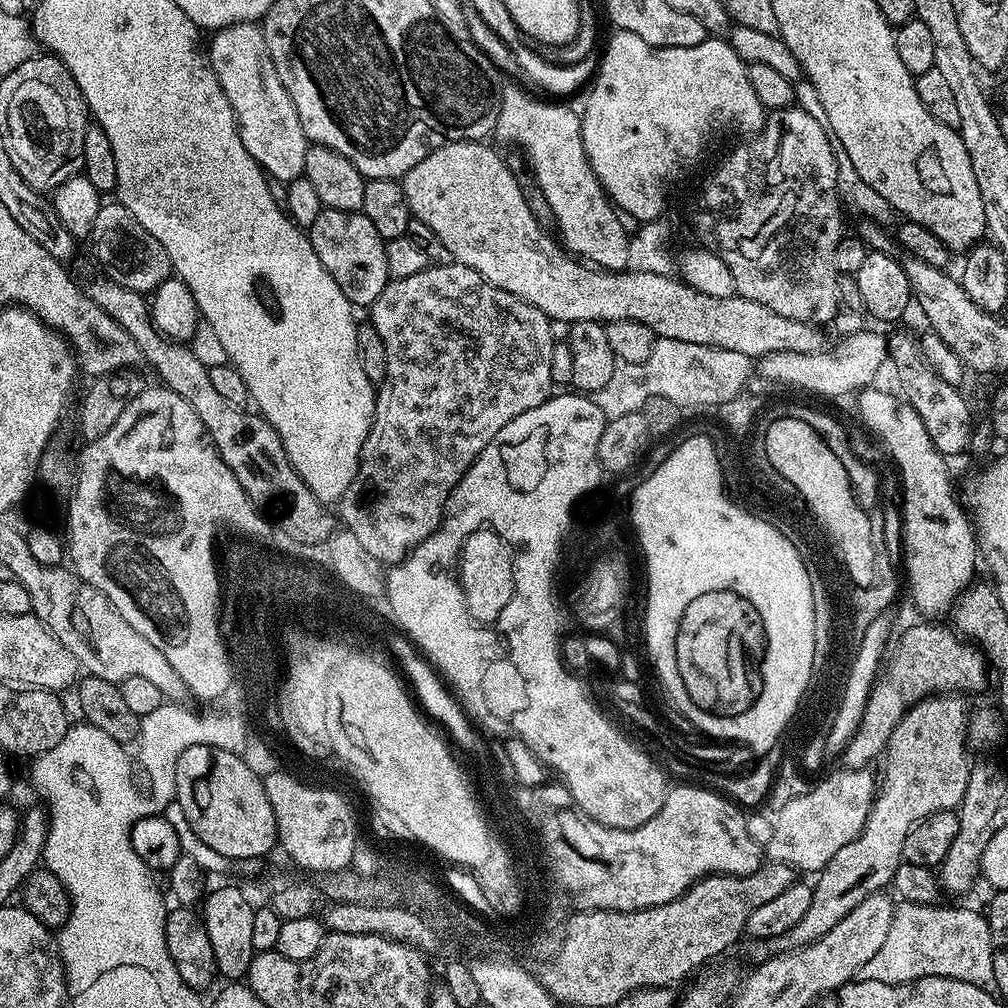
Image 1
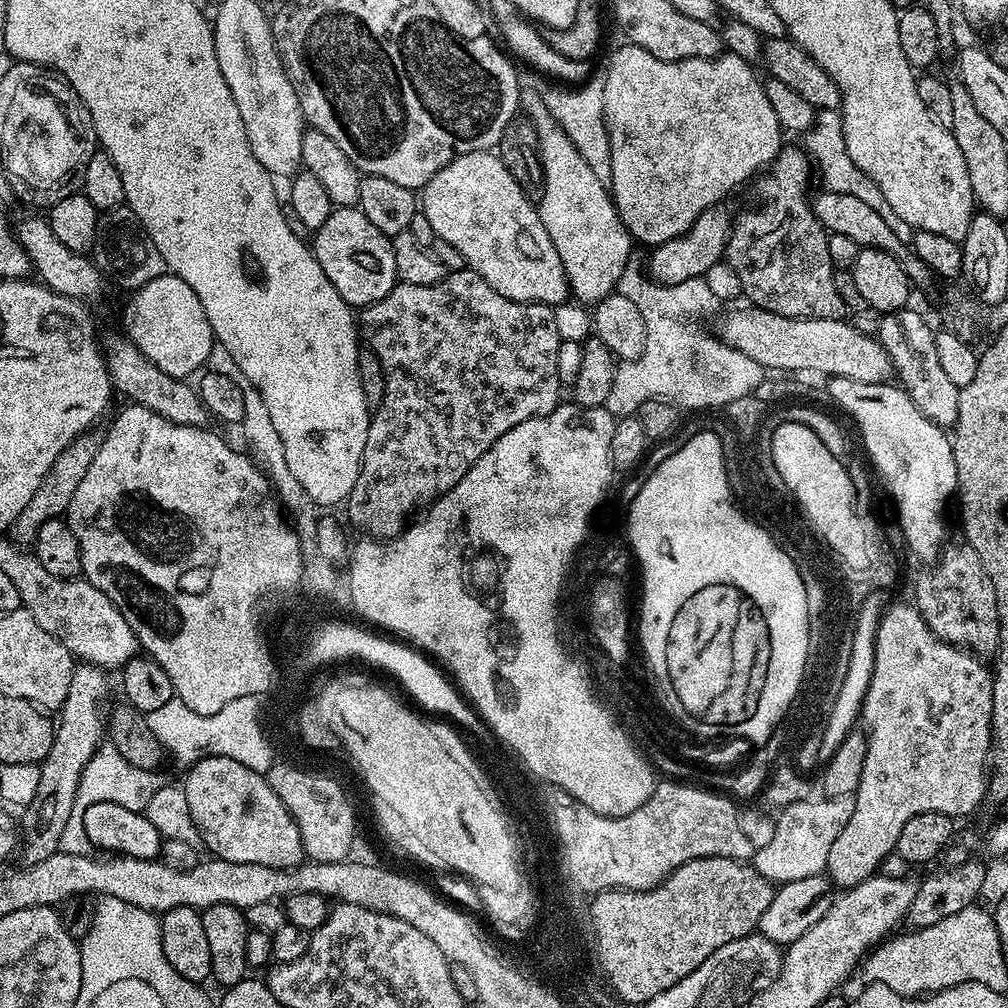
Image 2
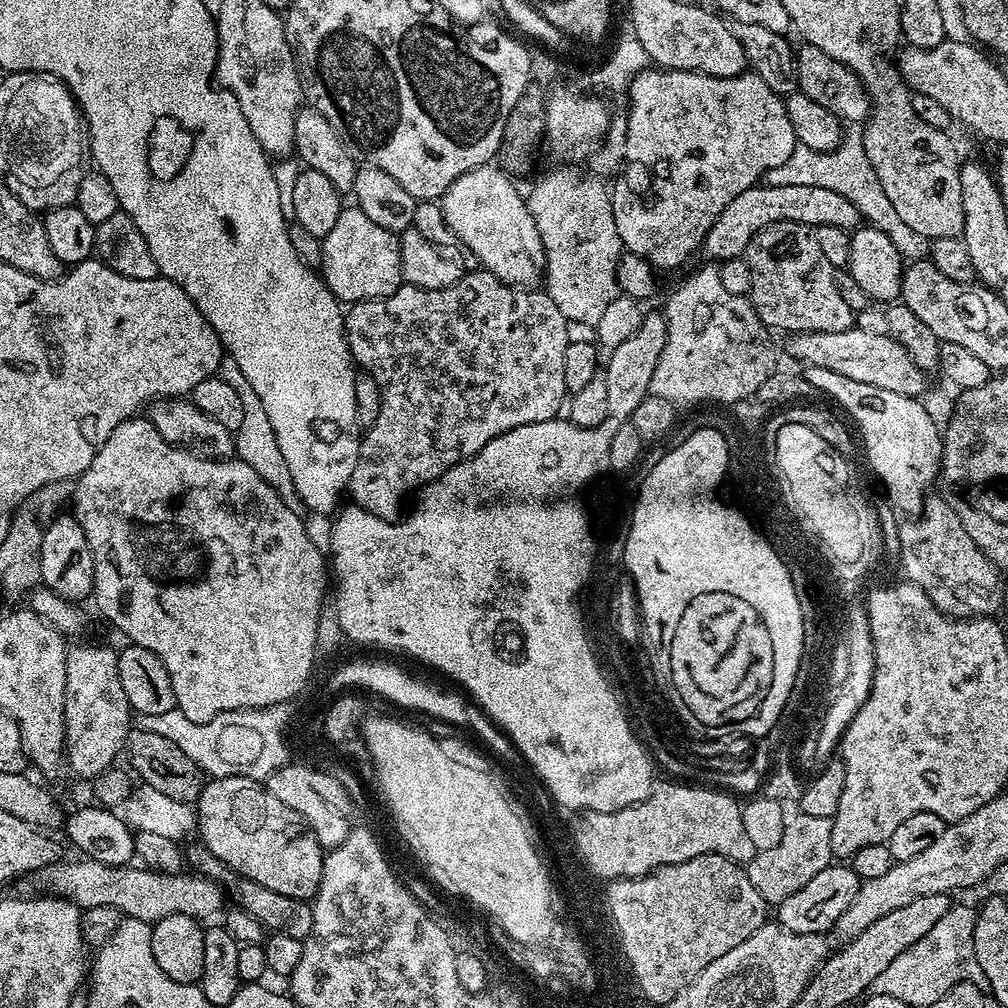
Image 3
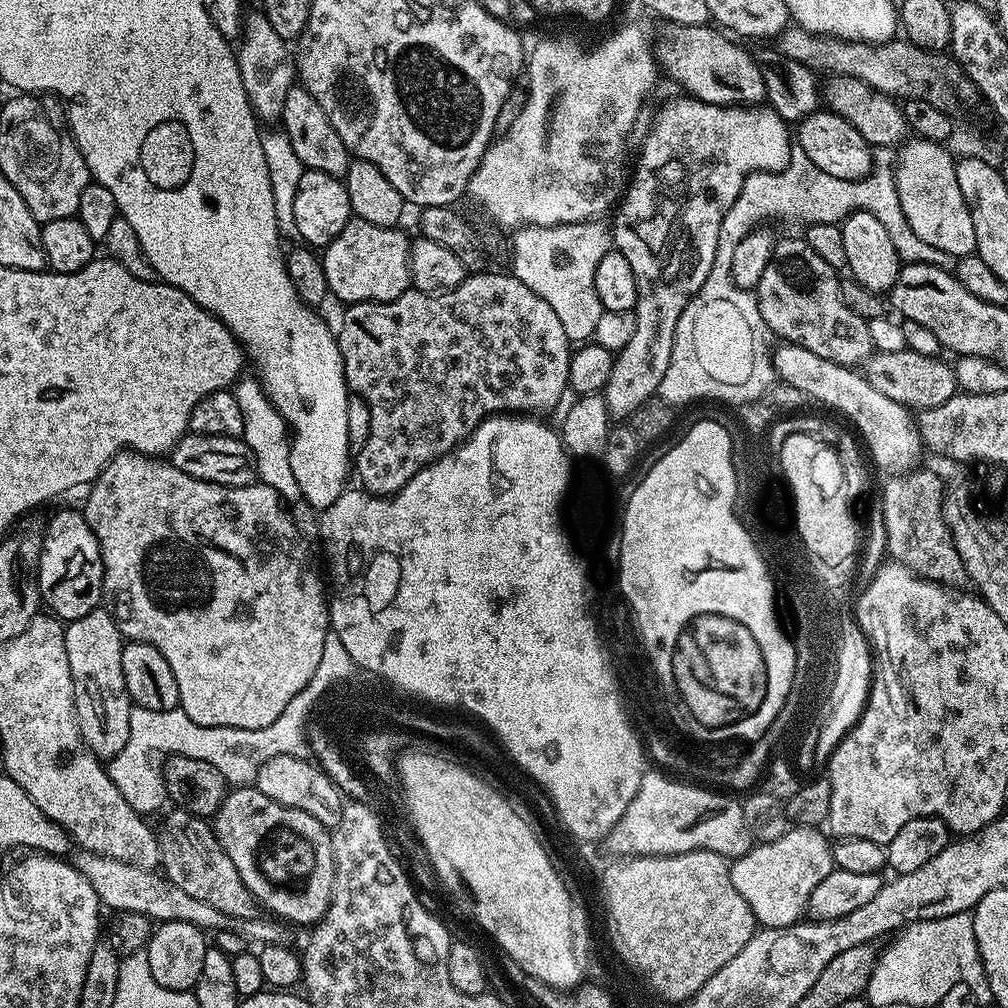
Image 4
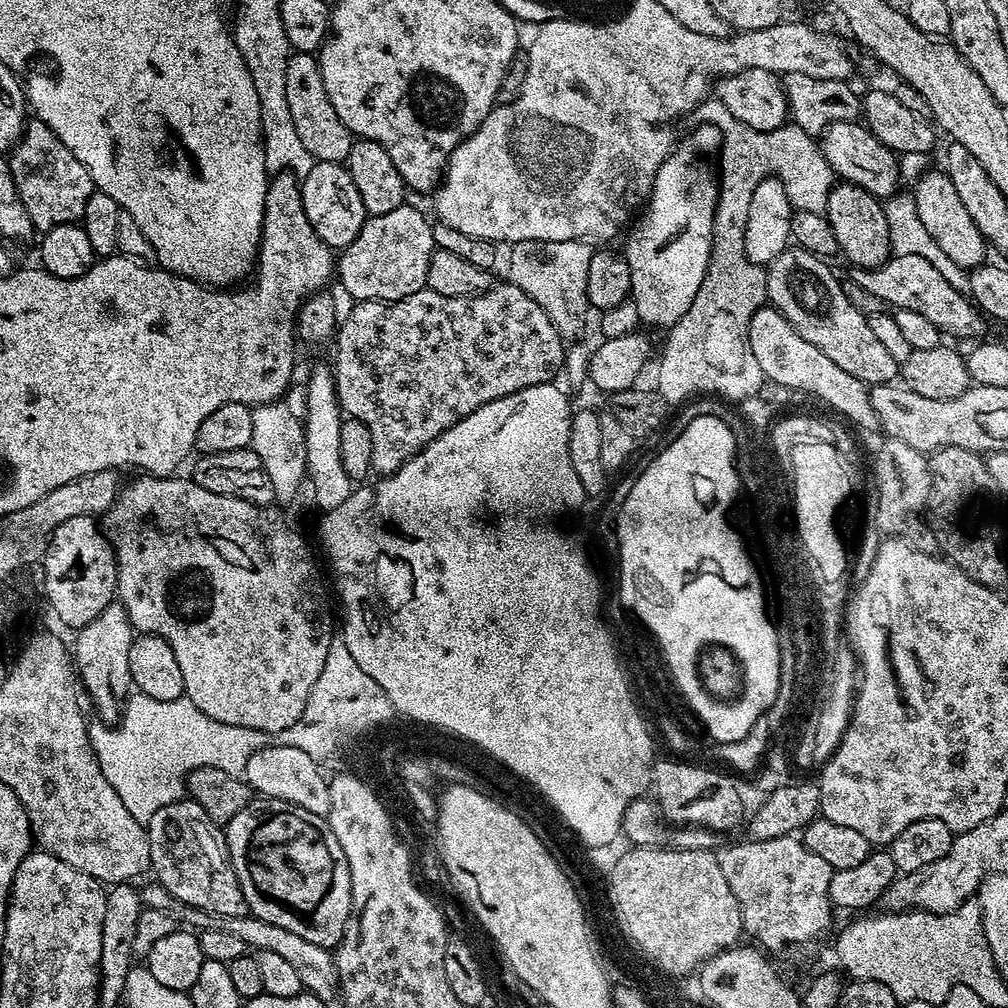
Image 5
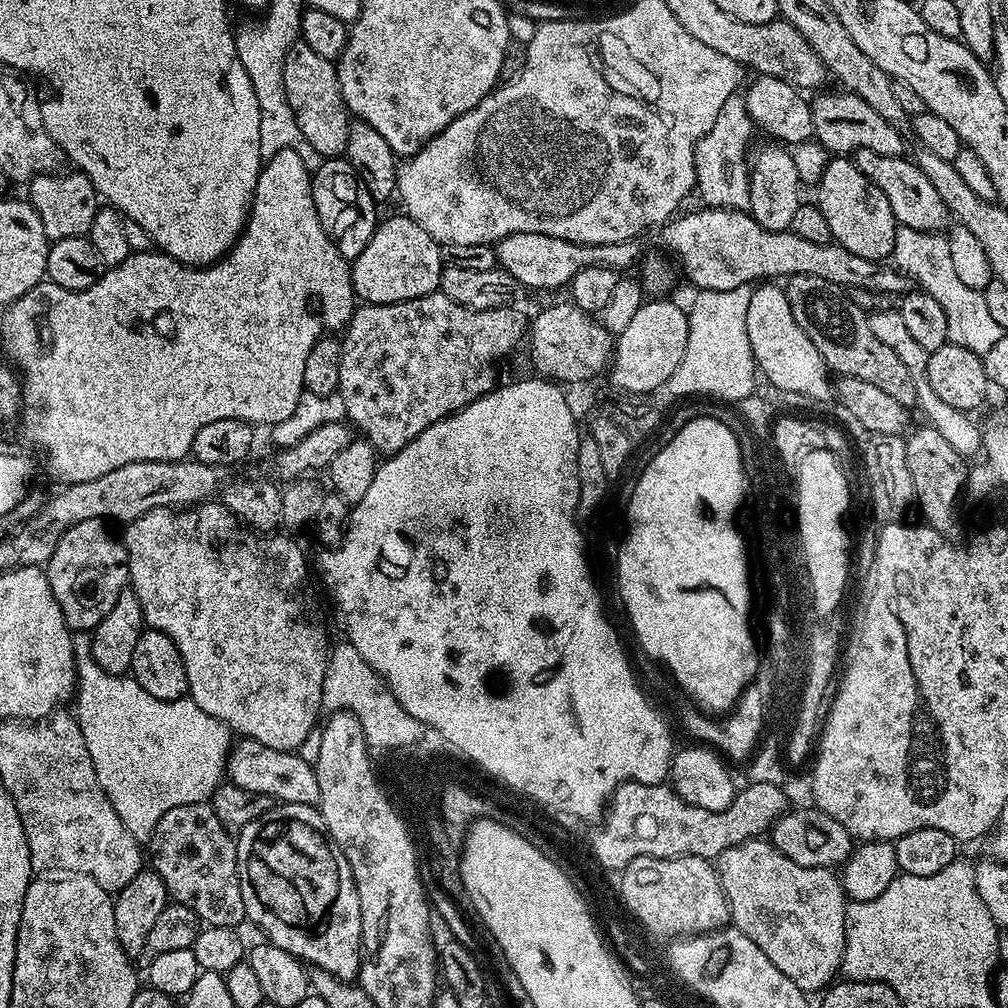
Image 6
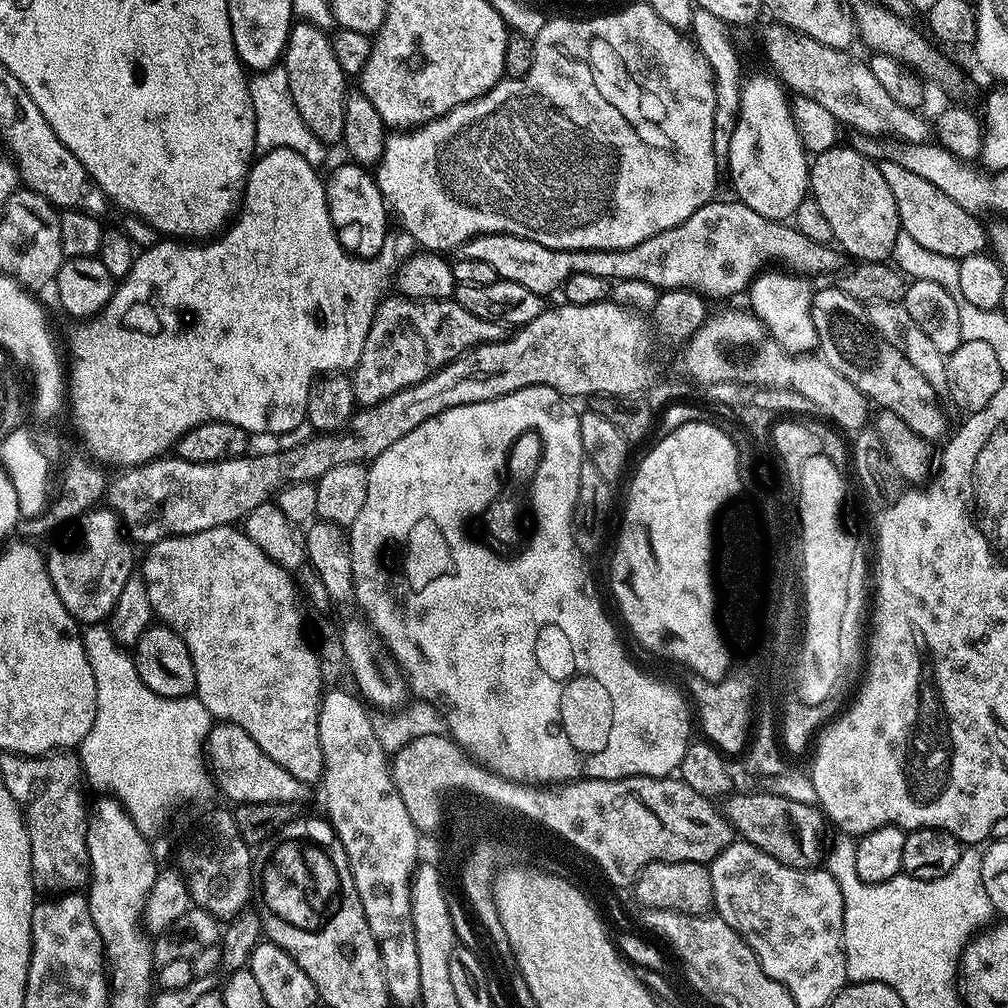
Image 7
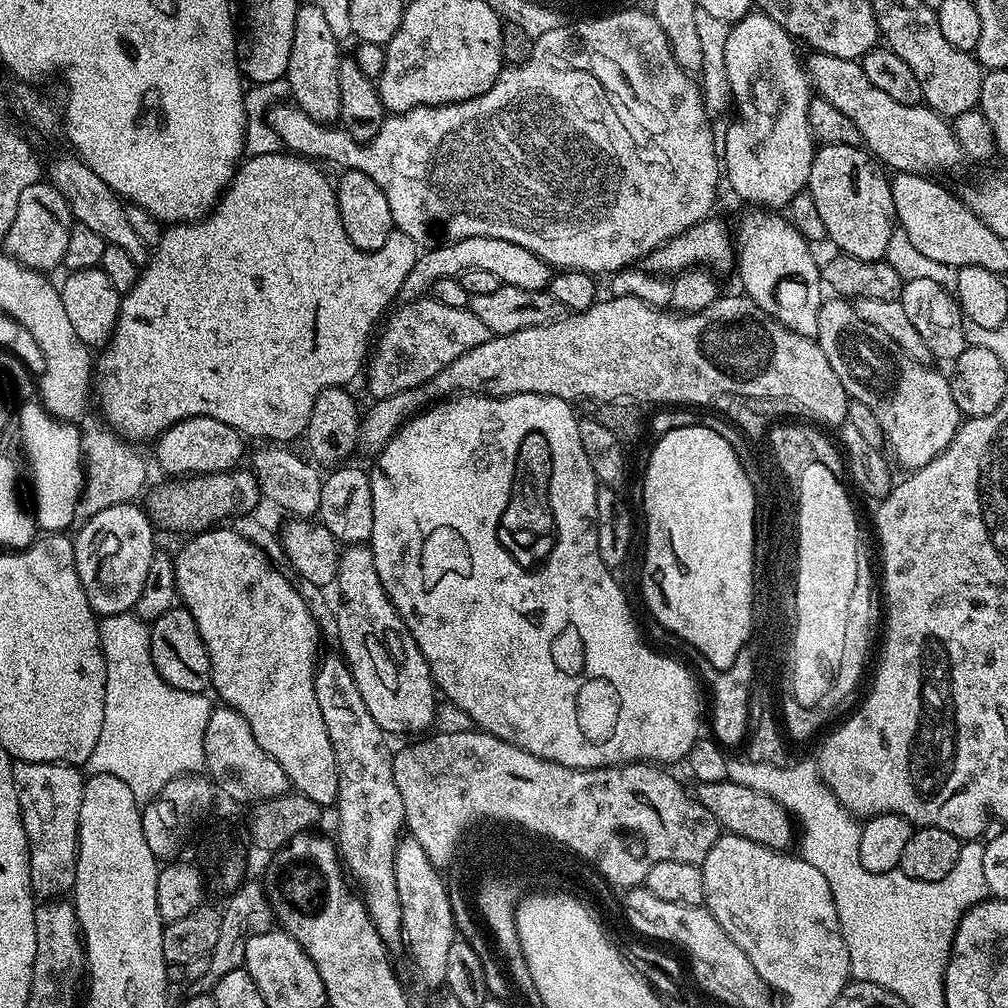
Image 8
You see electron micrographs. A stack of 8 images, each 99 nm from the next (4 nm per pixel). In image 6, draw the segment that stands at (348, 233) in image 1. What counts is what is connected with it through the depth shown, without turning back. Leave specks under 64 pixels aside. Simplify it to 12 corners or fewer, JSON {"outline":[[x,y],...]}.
{"outline":[[406,214],[381,219],[351,261],[361,301],[440,287],[441,245]]}

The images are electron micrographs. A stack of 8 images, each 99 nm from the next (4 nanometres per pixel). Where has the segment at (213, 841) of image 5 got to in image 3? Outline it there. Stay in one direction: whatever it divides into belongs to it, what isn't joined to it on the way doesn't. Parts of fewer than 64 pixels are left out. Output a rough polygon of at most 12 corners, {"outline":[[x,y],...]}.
{"outline":[[210,849],[187,863],[226,889],[269,933],[304,941],[313,905],[239,876]]}

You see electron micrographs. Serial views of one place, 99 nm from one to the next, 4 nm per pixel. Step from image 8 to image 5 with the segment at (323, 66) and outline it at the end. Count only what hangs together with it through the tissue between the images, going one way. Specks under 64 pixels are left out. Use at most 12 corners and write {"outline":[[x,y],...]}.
{"outline":[[313,53],[286,62],[286,103],[313,161],[344,164],[354,137]]}

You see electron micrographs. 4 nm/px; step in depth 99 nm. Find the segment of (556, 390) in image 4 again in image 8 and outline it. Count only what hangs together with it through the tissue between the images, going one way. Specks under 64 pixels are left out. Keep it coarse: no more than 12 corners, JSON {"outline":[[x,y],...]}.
{"outline":[[410,300],[366,364],[376,400],[490,339],[468,308]]}

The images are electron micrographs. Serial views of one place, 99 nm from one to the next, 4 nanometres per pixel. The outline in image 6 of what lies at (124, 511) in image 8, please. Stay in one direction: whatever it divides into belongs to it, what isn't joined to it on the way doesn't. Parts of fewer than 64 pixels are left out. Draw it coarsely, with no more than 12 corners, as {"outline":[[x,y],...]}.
{"outline":[[103,520],[70,526],[46,565],[76,632],[129,587],[124,541]]}

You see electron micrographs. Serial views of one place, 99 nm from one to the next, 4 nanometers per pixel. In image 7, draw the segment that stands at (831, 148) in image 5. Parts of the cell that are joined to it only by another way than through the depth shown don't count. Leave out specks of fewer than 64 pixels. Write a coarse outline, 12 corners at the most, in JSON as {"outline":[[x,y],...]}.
{"outline":[[879,161],[903,232],[963,258],[986,230],[938,186]]}

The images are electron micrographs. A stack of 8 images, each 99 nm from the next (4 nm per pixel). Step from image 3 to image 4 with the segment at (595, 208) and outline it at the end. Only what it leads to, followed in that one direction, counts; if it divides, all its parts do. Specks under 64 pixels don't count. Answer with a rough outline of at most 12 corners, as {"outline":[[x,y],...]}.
{"outline":[[600,220],[524,225],[512,274],[549,302],[570,342],[605,312]]}

